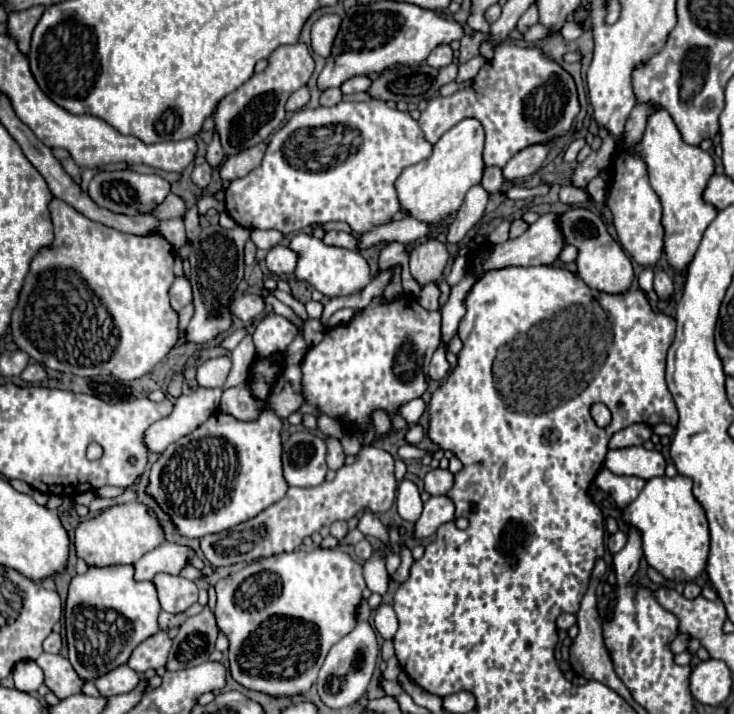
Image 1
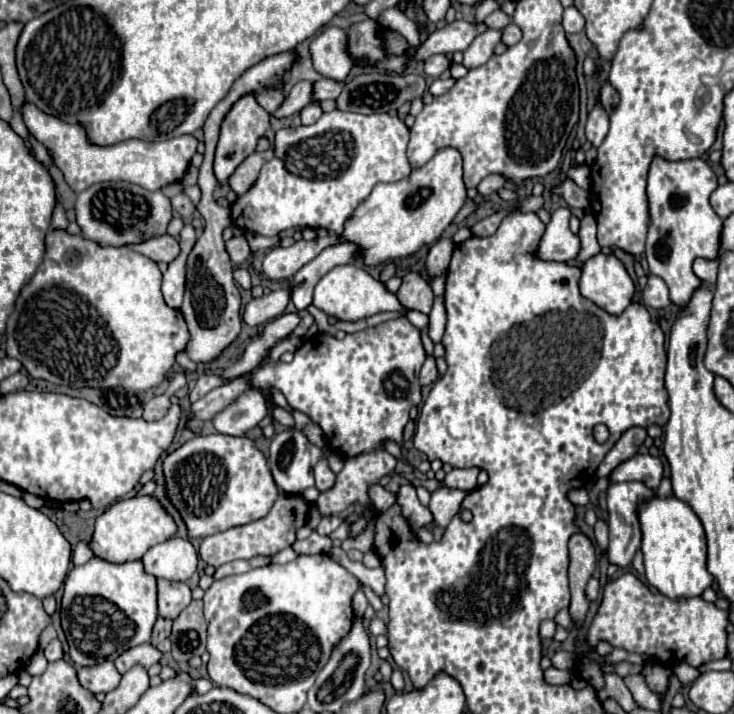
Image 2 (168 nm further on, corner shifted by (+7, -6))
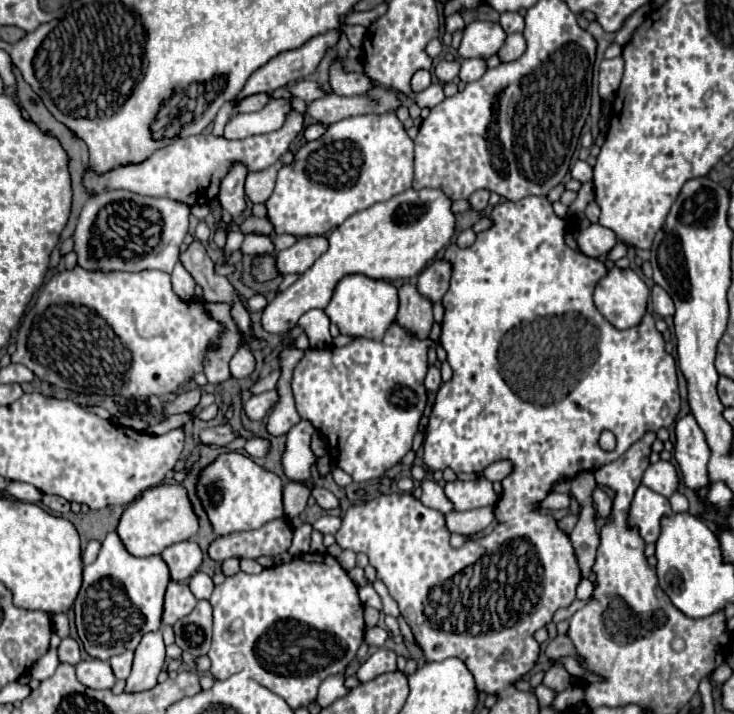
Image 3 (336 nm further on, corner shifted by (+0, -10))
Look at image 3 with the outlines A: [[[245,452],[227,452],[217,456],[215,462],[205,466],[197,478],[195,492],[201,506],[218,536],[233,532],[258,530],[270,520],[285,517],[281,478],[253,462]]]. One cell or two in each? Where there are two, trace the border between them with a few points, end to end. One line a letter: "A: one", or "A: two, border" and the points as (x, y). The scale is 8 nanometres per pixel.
A: one

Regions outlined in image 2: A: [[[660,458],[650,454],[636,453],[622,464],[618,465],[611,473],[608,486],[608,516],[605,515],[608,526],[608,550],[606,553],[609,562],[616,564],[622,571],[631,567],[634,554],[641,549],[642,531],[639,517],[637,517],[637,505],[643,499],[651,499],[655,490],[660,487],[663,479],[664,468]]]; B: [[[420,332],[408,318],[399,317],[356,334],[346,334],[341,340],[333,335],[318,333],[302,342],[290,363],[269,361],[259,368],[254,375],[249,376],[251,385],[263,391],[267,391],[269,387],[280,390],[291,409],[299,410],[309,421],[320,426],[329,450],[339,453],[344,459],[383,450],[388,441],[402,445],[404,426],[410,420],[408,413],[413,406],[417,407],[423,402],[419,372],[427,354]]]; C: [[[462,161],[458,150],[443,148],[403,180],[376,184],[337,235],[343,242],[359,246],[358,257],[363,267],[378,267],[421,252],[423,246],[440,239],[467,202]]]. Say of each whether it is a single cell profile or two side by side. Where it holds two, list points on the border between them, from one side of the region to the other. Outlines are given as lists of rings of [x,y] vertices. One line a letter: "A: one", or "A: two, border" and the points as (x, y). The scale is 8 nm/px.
A: two, border (610, 483), (637, 480), (654, 491)
B: one
C: one

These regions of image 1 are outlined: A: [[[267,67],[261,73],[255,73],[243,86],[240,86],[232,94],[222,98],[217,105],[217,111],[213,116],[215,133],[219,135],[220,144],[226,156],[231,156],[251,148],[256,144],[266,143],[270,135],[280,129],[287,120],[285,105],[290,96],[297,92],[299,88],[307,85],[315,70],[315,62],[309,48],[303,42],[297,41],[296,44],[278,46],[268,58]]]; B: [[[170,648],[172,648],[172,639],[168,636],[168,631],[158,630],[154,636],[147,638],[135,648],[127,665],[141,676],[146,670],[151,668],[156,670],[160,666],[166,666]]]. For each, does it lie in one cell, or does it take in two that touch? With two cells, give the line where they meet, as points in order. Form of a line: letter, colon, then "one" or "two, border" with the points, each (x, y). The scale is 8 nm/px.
A: one
B: one

